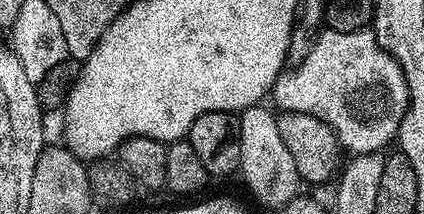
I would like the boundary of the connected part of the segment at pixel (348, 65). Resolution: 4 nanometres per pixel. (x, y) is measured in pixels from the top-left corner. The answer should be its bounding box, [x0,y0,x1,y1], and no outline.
[270,29,408,155]

